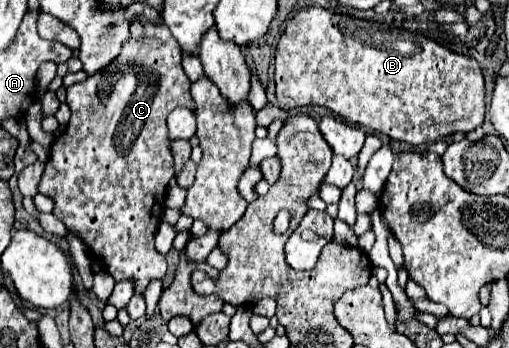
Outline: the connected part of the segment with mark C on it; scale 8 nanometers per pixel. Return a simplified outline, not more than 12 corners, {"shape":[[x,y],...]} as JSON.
{"shape":[[149,20],[67,88],[39,192],[117,282],[167,272],[167,116],[195,112]]}

